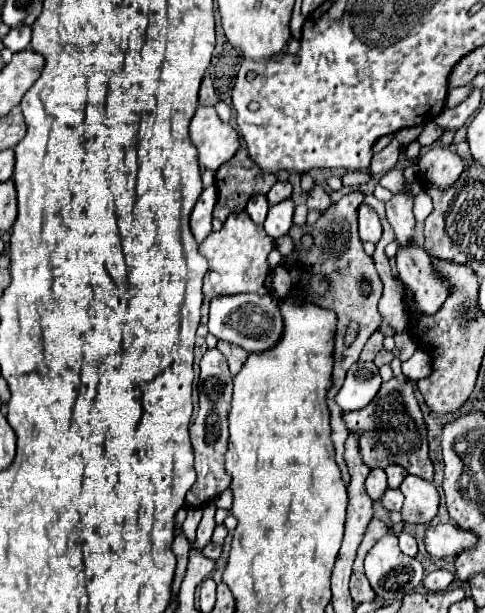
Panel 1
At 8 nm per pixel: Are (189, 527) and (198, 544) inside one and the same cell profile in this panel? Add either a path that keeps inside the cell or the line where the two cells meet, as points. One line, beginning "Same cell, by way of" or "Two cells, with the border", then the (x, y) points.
Two cells, with the border (192, 537), (195, 535), (196, 530), (198, 530), (198, 526), (202, 521), (202, 516), (204, 514), (203, 507)

